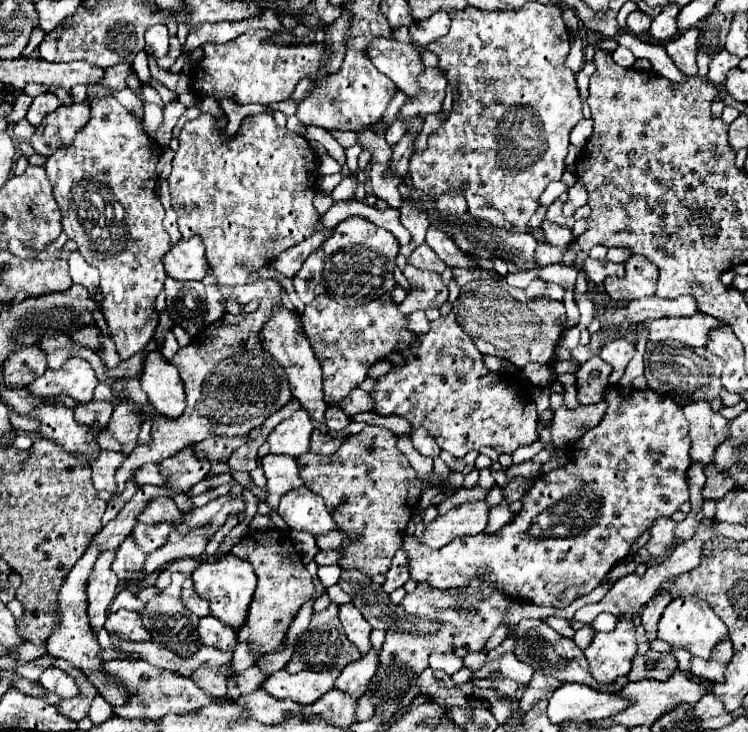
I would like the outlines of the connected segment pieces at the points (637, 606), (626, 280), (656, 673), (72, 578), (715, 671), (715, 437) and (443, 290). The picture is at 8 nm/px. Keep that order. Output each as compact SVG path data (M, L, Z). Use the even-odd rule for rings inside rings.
M700 529L700 531L696 531L696 535L694 535L692 539L680 541L680 543L672 549L672 553L668 553L668 557L664 557L664 559L660 559L660 561L652 561L642 577L636 575L636 573L632 573L632 575L626 575L626 577L618 579L618 581L610 587L610 591L604 595L602 601L580 607L568 623L574 623L574 621L580 621L580 623L584 623L584 625L586 625L586 623L592 623L594 617L596 617L598 613L604 613L604 611L606 611L606 613L612 613L612 615L626 615L626 613L628 613L628 615L638 615L640 609L642 609L652 597L656 597L656 593L658 593L658 589L662 587L662 583L666 583L666 581L676 581L676 577L680 577L682 573L686 573L686 571L690 571L690 569L694 569L694 567L700 565L700 561L702 561L702 557L704 557L704 555L702 555L704 543L710 541L714 535L716 535L716 533L714 533L712 529Z
M630 257L626 261L624 277L608 277L608 281L604 281L604 289L614 301L632 301L654 295L656 281L658 269L648 261L648 257Z
M650 649L646 655L634 657L628 679L630 681L640 681L640 679L668 681L676 669L678 669L678 663L672 653L660 653Z
M88 547L84 557L80 557L80 561L72 567L70 575L64 579L64 585L60 587L60 593L58 593L58 623L56 627L52 629L50 637L48 637L48 653L54 655L54 657L60 657L60 659L66 659L68 663L72 663L74 667L82 669L84 673L88 673L92 677L92 683L94 687L98 689L98 693L110 703L110 705L122 705L126 701L126 695L128 691L118 685L118 683L112 683L112 681L106 681L106 677L102 675L102 663L98 661L98 655L102 651L102 647L98 645L96 637L92 635L90 631L90 625L88 625L88 615L86 615L86 597L84 597L84 585L86 585L86 579L92 571L92 565L94 561L98 559L100 555L100 549L98 547Z
M722 641L718 643L718 647L712 651L710 659L700 659L700 657L692 657L692 673L696 677L702 677L706 681L724 681L724 669L728 667L732 659L732 645L730 641Z
M708 401L688 403L684 407L684 415L690 423L690 459L706 467L712 463L714 451L720 445L720 441L728 439L730 423L720 413L714 413Z
M407 264L404 276L412 285L406 298L400 303L400 311L406 315L430 307L440 307L448 301L448 287L442 281L442 275L430 273Z

